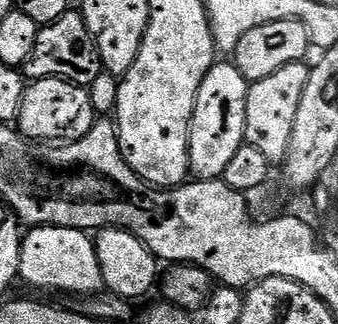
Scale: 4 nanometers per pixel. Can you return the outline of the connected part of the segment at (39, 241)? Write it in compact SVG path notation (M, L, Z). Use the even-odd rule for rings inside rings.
M31 226L22 236L19 276L21 282L30 287L39 287L42 291L63 291L77 297L97 295L104 287L94 239L87 232L71 227Z

